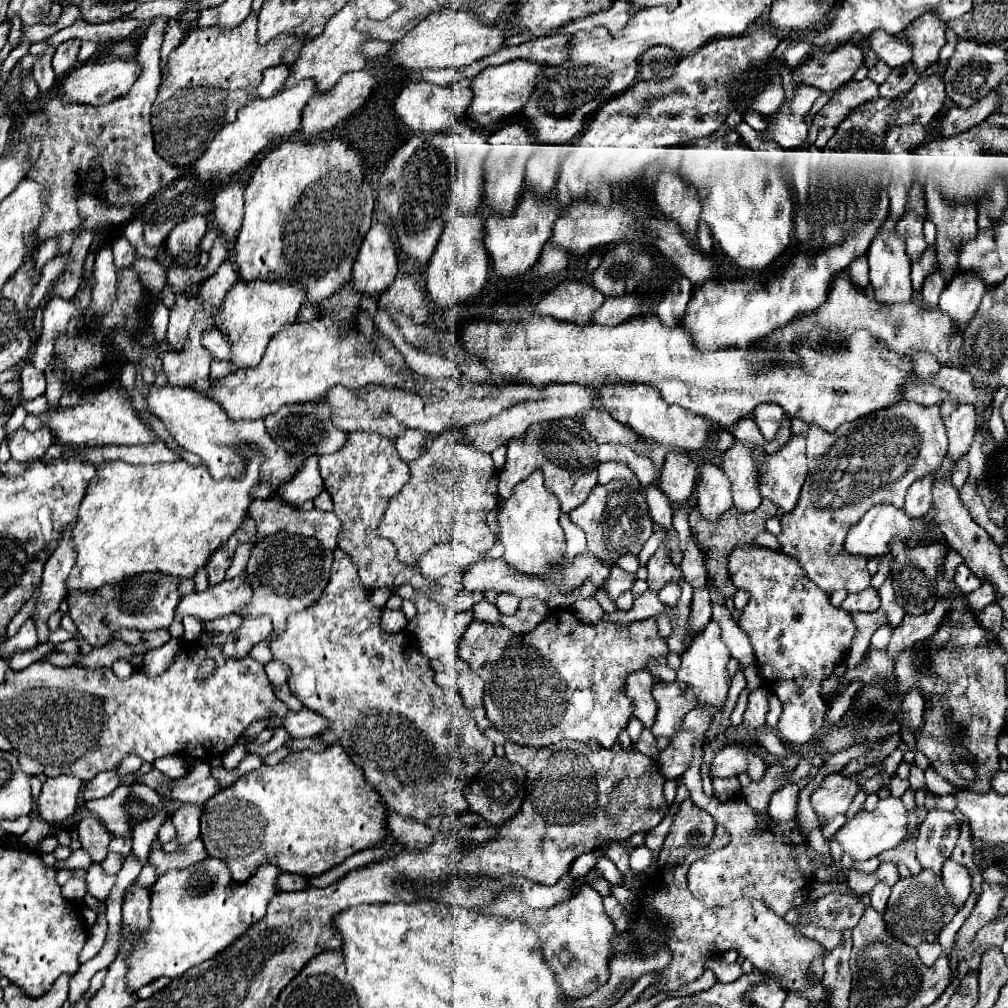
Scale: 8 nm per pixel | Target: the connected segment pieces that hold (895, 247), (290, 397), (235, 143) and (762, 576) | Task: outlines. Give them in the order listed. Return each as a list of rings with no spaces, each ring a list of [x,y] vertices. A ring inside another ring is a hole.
[[[879,231],[867,251],[867,259],[875,301],[883,305],[895,305],[895,301],[911,301],[911,259],[905,253],[903,239],[895,231]]]
[[[325,317],[309,323],[287,325],[271,337],[257,367],[235,369],[217,381],[211,381],[207,397],[215,399],[231,421],[253,421],[277,413],[281,405],[317,401],[335,385],[343,385],[351,391],[365,389],[369,385],[419,391],[419,375],[415,371],[411,375],[391,371],[363,333],[353,331],[347,337],[341,337],[341,331],[343,327],[339,323],[333,319],[325,321]]]
[[[301,81],[291,89],[283,89],[269,99],[259,99],[249,103],[247,107],[239,109],[237,119],[227,123],[211,141],[207,151],[189,167],[189,173],[195,173],[201,181],[229,181],[237,171],[249,165],[265,147],[271,143],[289,137],[301,125],[301,111],[307,101],[315,95],[313,81]]]
[[[751,545],[737,547],[729,557],[729,575],[737,589],[749,591],[751,599],[739,617],[739,627],[749,635],[759,673],[763,675],[767,687],[779,697],[783,703],[783,713],[777,723],[777,731],[789,743],[807,743],[821,727],[827,711],[827,703],[821,699],[819,689],[823,679],[827,679],[835,665],[843,663],[847,649],[851,649],[851,641],[855,635],[855,623],[847,611],[839,611],[831,605],[829,595],[819,589],[805,573],[795,557],[787,557],[781,551],[771,549],[753,549]]]

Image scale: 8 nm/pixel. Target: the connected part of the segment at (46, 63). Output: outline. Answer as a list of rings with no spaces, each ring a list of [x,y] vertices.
[[[47,47],[39,57],[39,65],[35,65],[35,69],[33,69],[33,77],[35,77],[41,91],[49,91],[55,83],[55,73],[51,67],[53,53],[55,53],[55,47]]]

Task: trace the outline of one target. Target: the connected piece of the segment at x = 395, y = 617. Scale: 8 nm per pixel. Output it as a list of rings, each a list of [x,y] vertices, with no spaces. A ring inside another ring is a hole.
[[[383,611],[383,615],[381,615],[381,619],[383,619],[383,629],[385,631],[389,631],[389,633],[397,633],[397,631],[403,631],[405,629],[405,625],[407,625],[407,617],[403,615],[403,611]]]

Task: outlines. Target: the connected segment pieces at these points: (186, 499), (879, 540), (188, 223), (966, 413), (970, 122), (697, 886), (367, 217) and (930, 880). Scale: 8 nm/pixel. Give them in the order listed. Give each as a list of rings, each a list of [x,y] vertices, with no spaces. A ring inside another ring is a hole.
[[[249,447],[245,455],[247,469],[241,481],[215,481],[205,473],[205,465],[191,467],[187,461],[157,465],[103,463],[79,509],[83,519],[77,519],[73,533],[77,559],[67,579],[67,591],[81,589],[95,593],[103,585],[115,585],[131,575],[149,571],[193,577],[247,517],[253,501],[249,489],[259,483],[263,457]]]
[[[875,505],[871,507],[865,517],[849,531],[847,541],[845,541],[845,549],[853,555],[865,555],[865,557],[875,557],[875,555],[885,555],[889,551],[889,545],[893,541],[903,541],[903,543],[929,543],[931,541],[931,533],[929,533],[929,525],[923,519],[911,519],[905,515],[903,509],[897,509],[893,505]]]
[[[203,215],[189,217],[171,229],[165,249],[169,251],[171,257],[177,259],[179,265],[195,265],[199,259],[197,249],[201,245],[205,229],[207,229],[207,221]]]
[[[943,401],[941,417],[949,437],[947,457],[951,457],[953,461],[959,461],[963,455],[967,455],[973,443],[973,437],[977,431],[977,413],[971,405],[957,405],[951,401]]]
[[[991,91],[983,101],[979,101],[971,109],[959,109],[959,105],[953,105],[951,111],[947,109],[943,113],[943,121],[935,123],[933,131],[941,137],[949,137],[949,135],[957,135],[957,133],[963,133],[963,131],[975,127],[977,123],[981,123],[995,111],[995,105],[997,105],[995,93],[997,91]]]
[[[691,763],[683,775],[683,783],[685,787],[689,789],[689,795],[691,795],[691,801],[707,811],[719,825],[723,825],[729,835],[731,835],[731,843],[725,847],[725,849],[719,849],[719,851],[713,851],[709,853],[707,857],[703,857],[701,861],[695,861],[689,869],[689,889],[691,893],[703,901],[707,907],[725,907],[729,905],[731,901],[743,897],[743,899],[759,899],[763,901],[771,911],[775,911],[777,915],[785,915],[785,911],[793,909],[793,897],[797,891],[801,891],[803,887],[807,887],[813,879],[813,871],[815,871],[815,865],[817,863],[825,863],[825,865],[833,865],[833,859],[831,857],[823,857],[819,855],[809,843],[807,839],[803,837],[799,825],[797,825],[797,819],[791,819],[791,821],[773,821],[773,819],[767,819],[765,821],[765,829],[759,829],[759,819],[757,819],[757,811],[747,805],[743,799],[729,799],[729,801],[719,801],[717,797],[707,797],[703,793],[701,787],[691,787]]]
[[[343,139],[315,143],[281,143],[271,149],[257,165],[245,189],[245,219],[235,243],[235,263],[243,281],[255,279],[287,279],[305,289],[307,303],[317,307],[323,299],[333,297],[349,279],[351,267],[361,247],[363,237],[373,221],[375,191],[363,177],[363,161],[359,153]],[[345,237],[361,241],[345,241]]]
[[[923,869],[919,875],[913,875],[909,879],[901,879],[889,897],[887,911],[885,911],[885,923],[887,931],[897,937],[899,941],[917,947],[919,943],[935,943],[939,931],[955,917],[957,909],[953,907],[951,899],[947,897],[947,891],[943,883],[937,879],[933,871]]]

